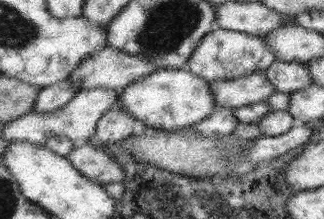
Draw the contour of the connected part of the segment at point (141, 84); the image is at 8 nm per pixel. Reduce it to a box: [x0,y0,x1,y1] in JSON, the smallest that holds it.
[118,68,217,131]

